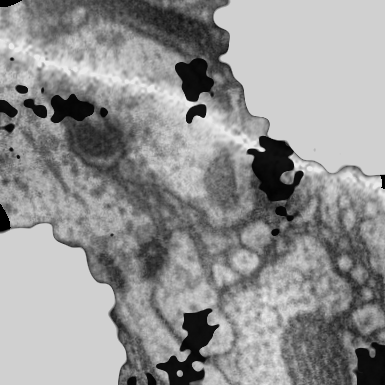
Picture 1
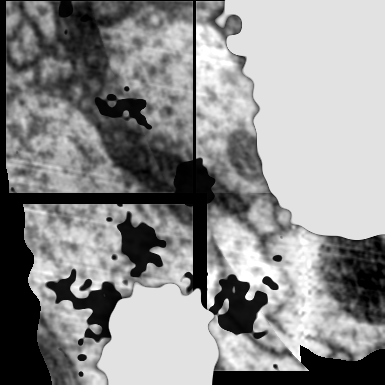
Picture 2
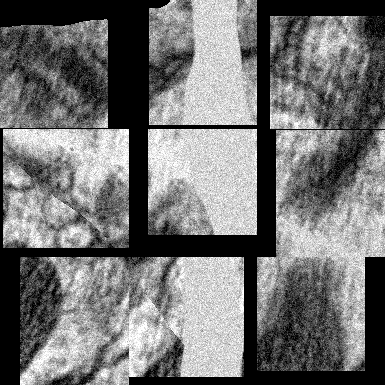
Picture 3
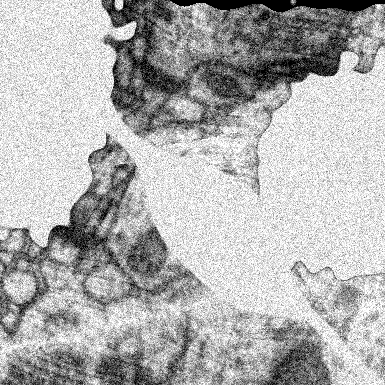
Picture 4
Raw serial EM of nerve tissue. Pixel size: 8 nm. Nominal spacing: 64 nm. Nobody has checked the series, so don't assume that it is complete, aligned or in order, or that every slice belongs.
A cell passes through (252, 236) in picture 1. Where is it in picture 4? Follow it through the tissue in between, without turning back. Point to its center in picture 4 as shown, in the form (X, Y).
(106, 283)

